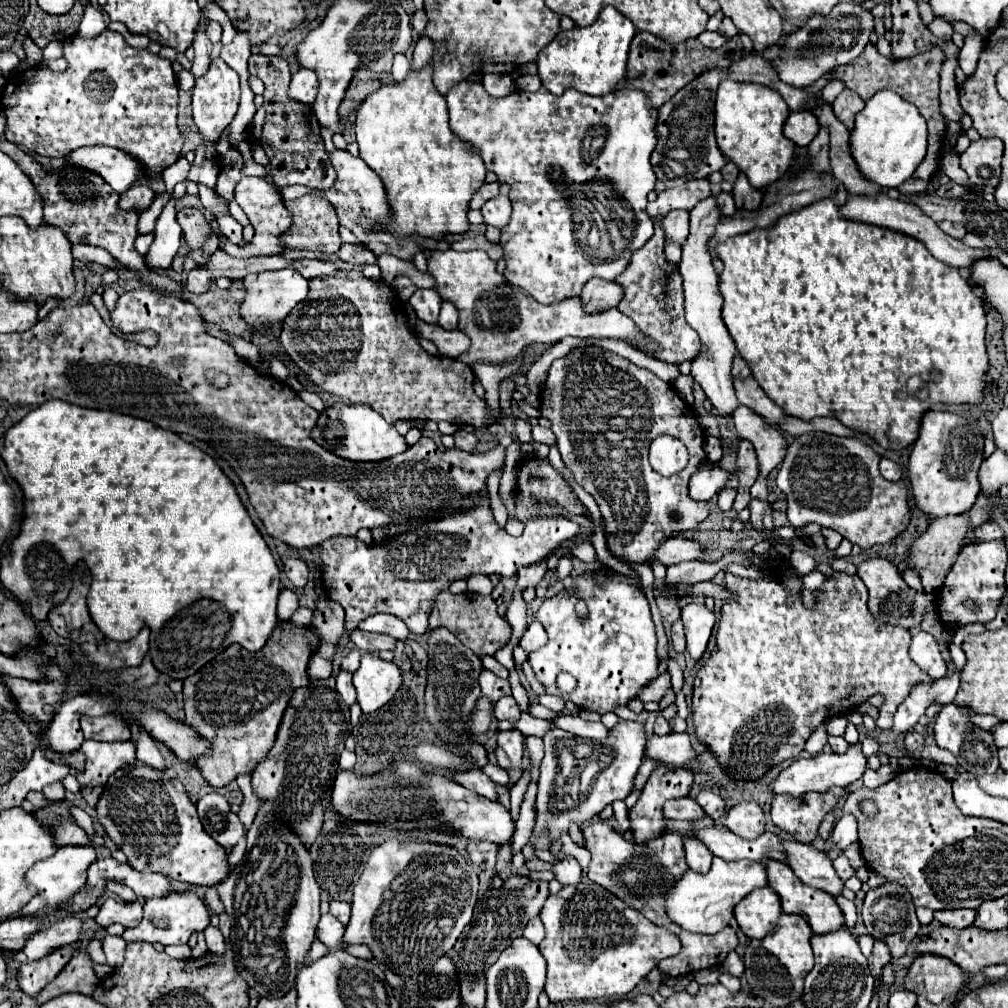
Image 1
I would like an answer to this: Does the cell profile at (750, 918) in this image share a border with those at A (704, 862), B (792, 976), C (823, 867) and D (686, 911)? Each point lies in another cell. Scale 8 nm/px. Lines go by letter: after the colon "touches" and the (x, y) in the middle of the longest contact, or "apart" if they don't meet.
A: apart
B: touches (770, 931)
C: apart
D: touches (746, 895)

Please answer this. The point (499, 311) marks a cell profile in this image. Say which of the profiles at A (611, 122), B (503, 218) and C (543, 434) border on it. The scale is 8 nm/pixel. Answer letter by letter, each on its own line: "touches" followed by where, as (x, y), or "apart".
A: touches (533, 297)
B: apart
C: apart

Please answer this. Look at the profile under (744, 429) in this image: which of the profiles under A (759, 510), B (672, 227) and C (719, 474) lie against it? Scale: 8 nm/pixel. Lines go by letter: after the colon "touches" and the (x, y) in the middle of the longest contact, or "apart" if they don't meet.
A: touches (761, 499)
B: apart
C: apart

